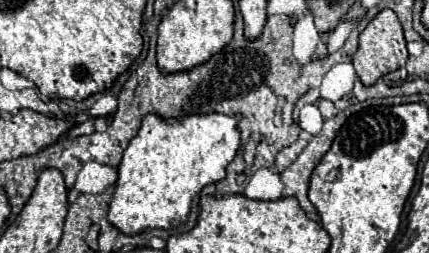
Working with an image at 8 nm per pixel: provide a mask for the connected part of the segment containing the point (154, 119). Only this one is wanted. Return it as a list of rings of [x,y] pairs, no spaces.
[[[154,112],[144,116],[142,128],[132,138],[132,142],[124,150],[124,156],[118,164],[118,180],[110,200],[108,220],[124,234],[138,234],[148,228],[172,230],[180,226],[182,222],[186,222],[194,194],[198,194],[208,184],[216,184],[224,180],[226,166],[238,154],[242,144],[238,122],[240,122],[240,116],[236,114],[228,116],[220,112],[210,112],[210,114],[194,112],[190,116],[168,118],[168,120],[164,120],[160,114],[154,114]]]

